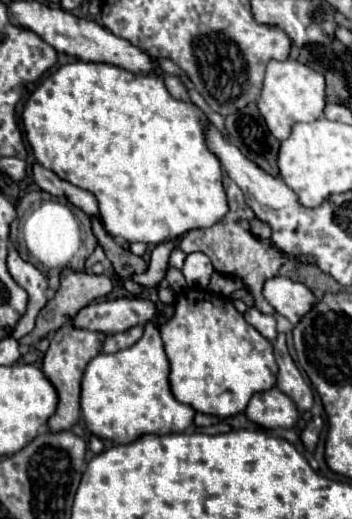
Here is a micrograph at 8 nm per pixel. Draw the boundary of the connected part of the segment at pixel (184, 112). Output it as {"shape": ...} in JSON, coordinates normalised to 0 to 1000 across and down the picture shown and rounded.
{"shape":[[[196,119],[77,189],[60,231],[105,312],[207,358],[253,366],[276,382],[293,439],[321,459],[457,470],[537,443],[605,435],[639,416],[628,316],[594,297],[571,250],[588,224],[554,200],[486,189],[452,146],[372,143],[315,123]]]}

